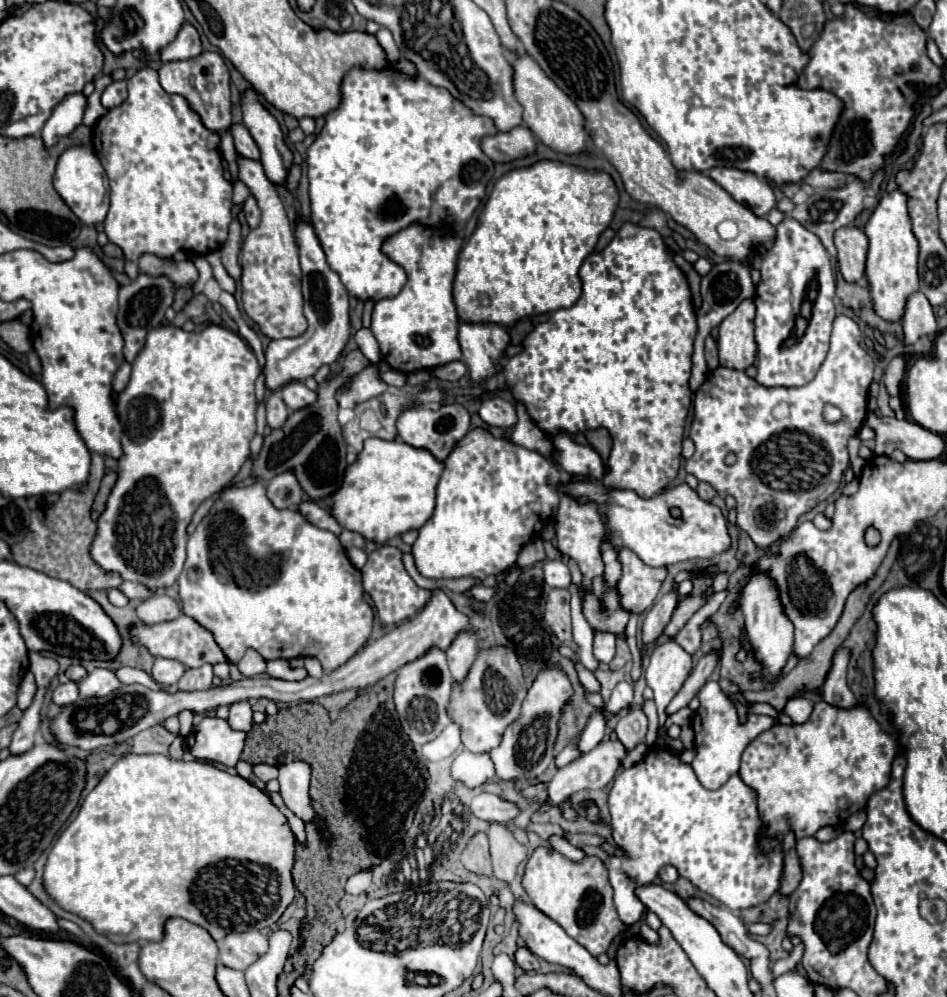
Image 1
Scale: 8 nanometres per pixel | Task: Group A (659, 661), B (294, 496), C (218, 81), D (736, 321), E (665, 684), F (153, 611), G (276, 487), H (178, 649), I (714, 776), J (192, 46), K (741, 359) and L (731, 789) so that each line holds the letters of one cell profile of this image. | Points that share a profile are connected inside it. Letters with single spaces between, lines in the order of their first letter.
A E
B G
C
D K
F
H
I
J
L

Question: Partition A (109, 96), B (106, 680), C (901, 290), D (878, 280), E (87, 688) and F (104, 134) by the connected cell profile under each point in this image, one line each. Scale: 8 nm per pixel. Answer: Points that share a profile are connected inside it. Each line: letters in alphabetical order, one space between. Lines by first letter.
A
B E
C D
F

